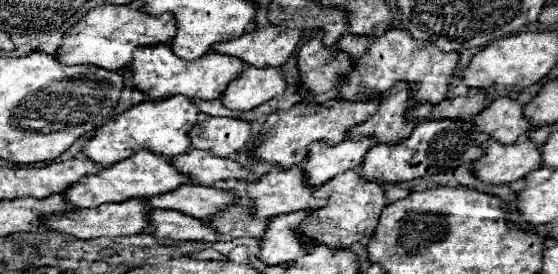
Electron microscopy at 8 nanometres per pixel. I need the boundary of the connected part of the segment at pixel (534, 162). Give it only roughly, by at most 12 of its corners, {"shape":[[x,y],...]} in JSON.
{"shape":[[530,139],[482,143],[472,171],[486,183],[514,183],[542,165]]}

